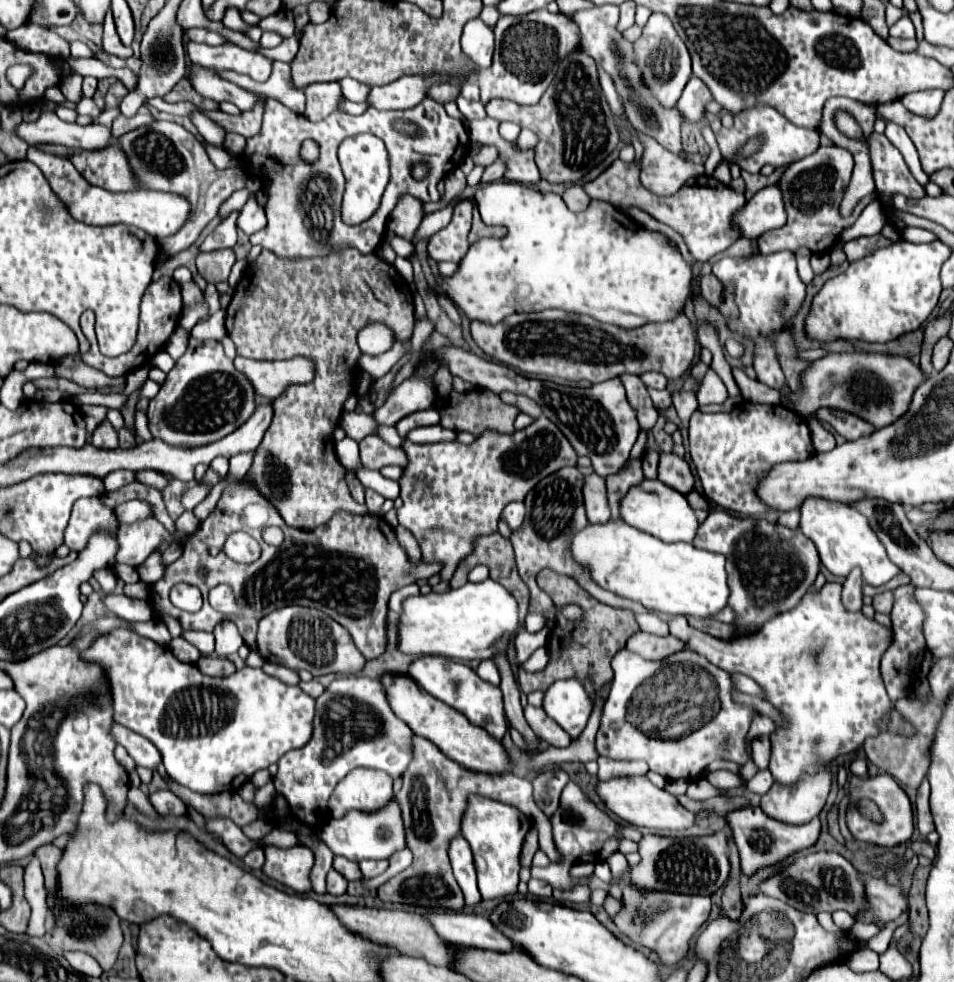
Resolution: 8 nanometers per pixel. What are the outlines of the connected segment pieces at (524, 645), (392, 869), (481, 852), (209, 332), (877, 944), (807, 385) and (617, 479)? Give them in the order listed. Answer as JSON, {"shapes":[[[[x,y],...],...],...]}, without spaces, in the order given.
{"shapes":[[[[545,626],[535,634],[529,634],[527,630],[521,630],[517,638],[517,664],[523,664],[537,648],[547,645],[550,630]]],[[[404,848],[403,850],[394,853],[388,861],[389,867],[383,874],[373,878],[373,880],[365,880],[365,886],[367,886],[369,890],[377,890],[379,884],[387,882],[389,878],[392,878],[408,868],[413,862],[413,854],[408,848]]],[[[469,796],[467,810],[461,822],[461,834],[473,850],[479,892],[483,900],[517,894],[519,852],[521,852],[527,830],[531,830],[531,820],[527,820],[515,806],[509,806],[485,796]]],[[[219,310],[217,314],[213,314],[211,318],[203,320],[203,322],[197,322],[191,332],[195,338],[199,340],[221,340],[225,336],[225,312]]],[[[910,909],[905,911],[900,917],[895,919],[894,921],[889,922],[885,928],[873,938],[866,941],[866,946],[878,954],[882,954],[889,947],[890,940],[892,939],[892,935],[894,930],[899,927],[901,924],[907,922],[909,920]]],[[[827,354],[803,374],[801,394],[791,394],[797,414],[809,416],[821,406],[839,408],[883,428],[905,414],[915,388],[925,380],[919,366],[903,356],[885,354]]],[[[633,460],[625,472],[607,476],[607,498],[609,498],[609,506],[611,506],[611,520],[621,520],[621,516],[619,516],[621,498],[629,492],[629,488],[637,486],[641,480],[643,480],[643,472],[641,472],[639,460]]]]}

